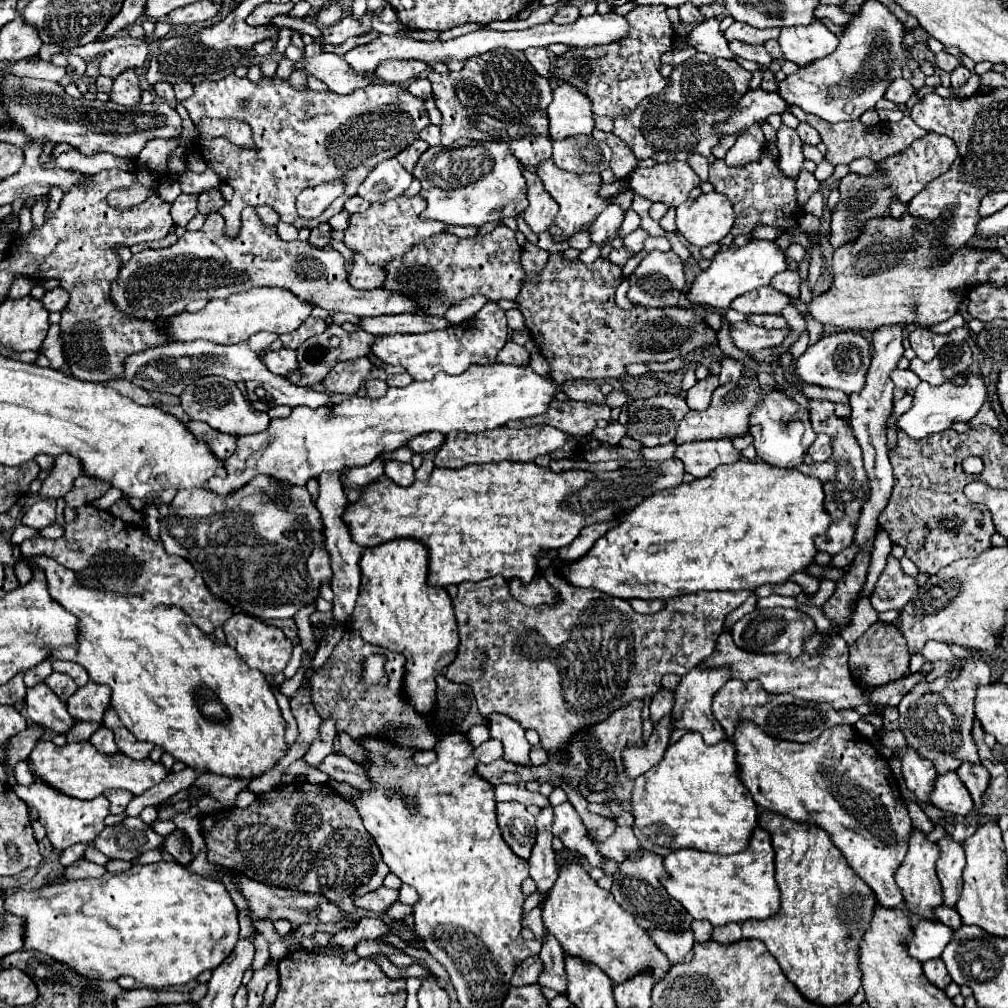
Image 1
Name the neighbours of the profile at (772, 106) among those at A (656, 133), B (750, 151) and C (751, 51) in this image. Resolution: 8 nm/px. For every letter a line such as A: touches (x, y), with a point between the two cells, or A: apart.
A: touches (728, 116)
B: touches (748, 126)
C: apart

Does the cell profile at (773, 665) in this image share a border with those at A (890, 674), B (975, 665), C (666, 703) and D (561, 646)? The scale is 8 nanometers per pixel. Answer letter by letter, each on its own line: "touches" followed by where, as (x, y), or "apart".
A: touches (862, 683)
B: touches (909, 691)
C: apart
D: touches (713, 649)

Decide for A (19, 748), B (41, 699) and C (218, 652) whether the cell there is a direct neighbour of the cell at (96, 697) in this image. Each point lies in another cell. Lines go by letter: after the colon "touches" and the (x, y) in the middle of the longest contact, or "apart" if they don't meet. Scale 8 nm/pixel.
A: apart
B: touches (69, 712)
C: touches (104, 685)

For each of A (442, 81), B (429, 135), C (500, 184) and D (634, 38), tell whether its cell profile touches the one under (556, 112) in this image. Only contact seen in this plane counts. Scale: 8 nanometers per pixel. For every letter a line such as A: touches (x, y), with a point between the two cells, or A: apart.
A: touches (547, 117)
B: apart
C: apart
D: touches (583, 94)

